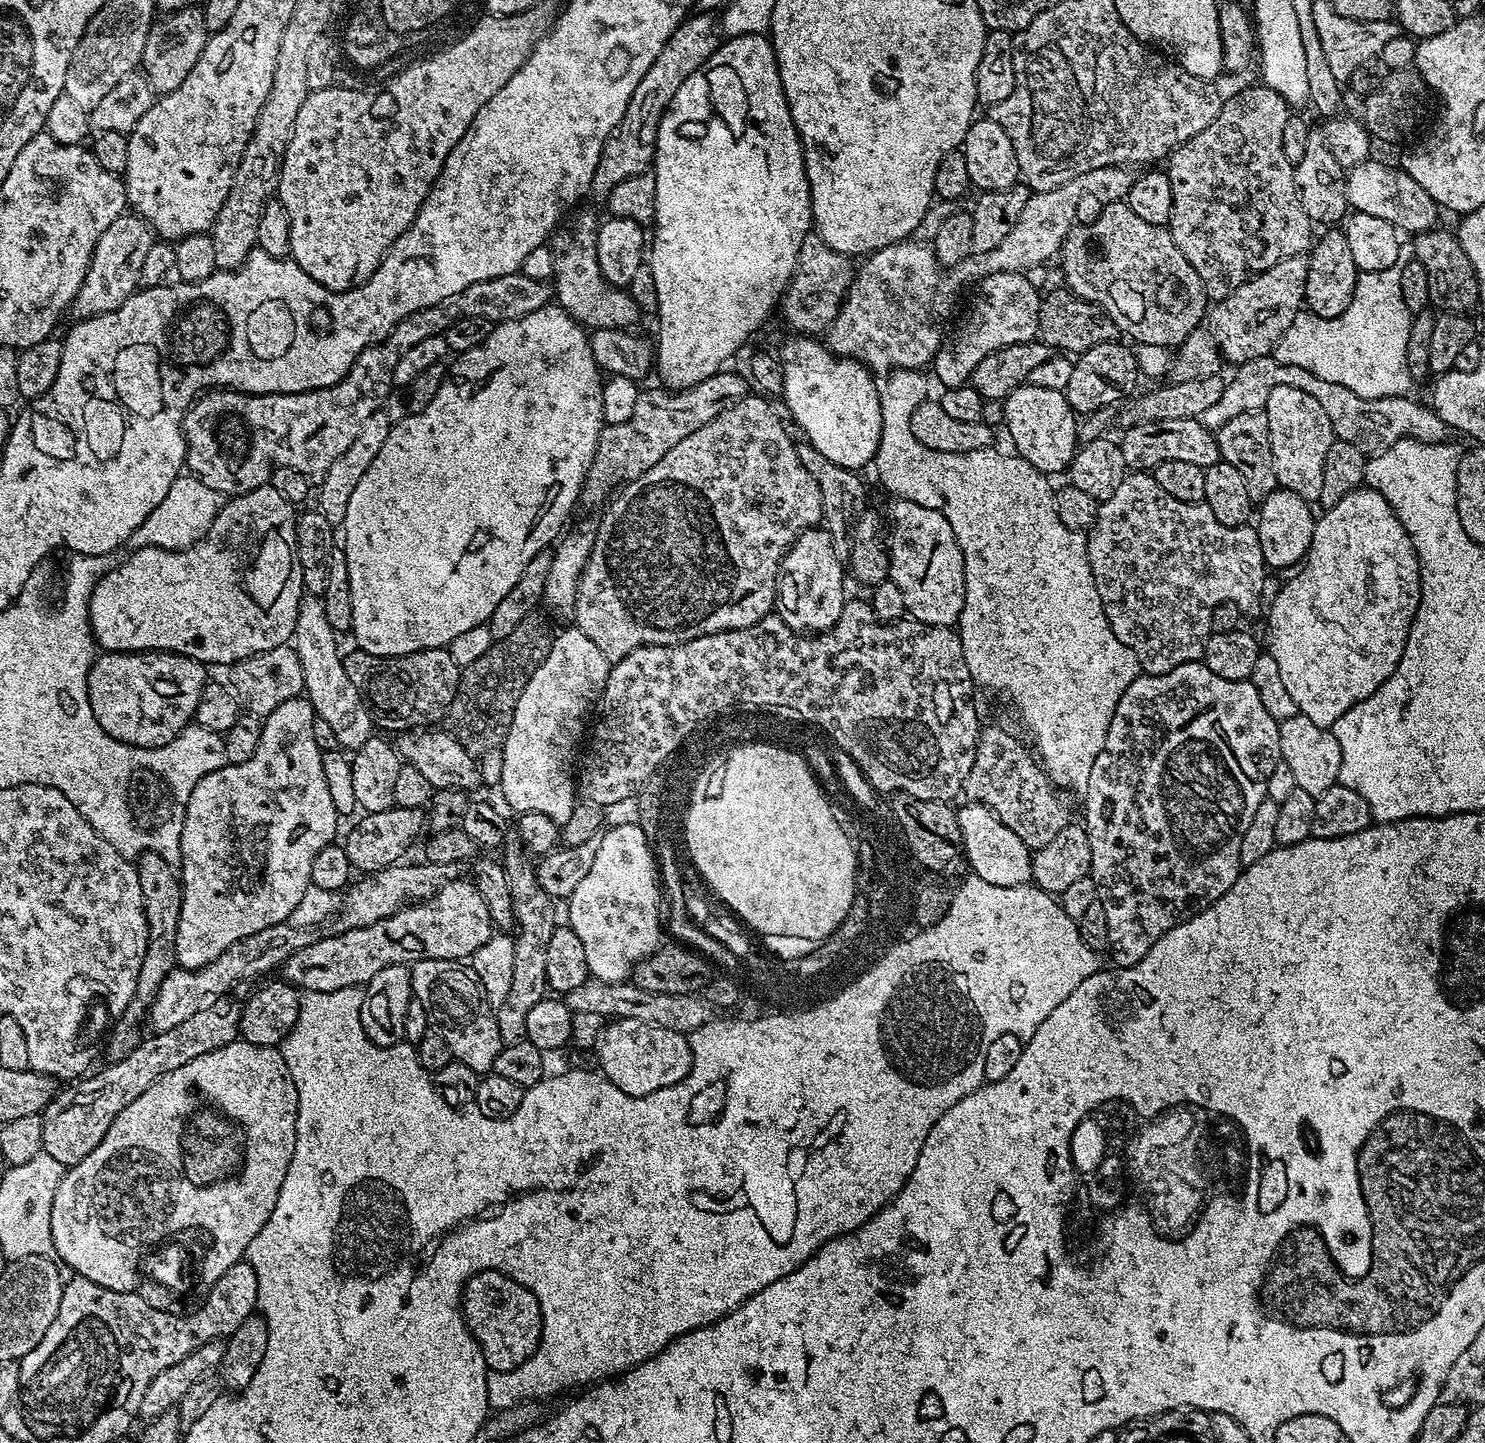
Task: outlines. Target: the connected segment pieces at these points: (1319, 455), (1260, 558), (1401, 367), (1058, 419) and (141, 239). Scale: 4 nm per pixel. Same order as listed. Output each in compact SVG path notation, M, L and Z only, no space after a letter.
M1284 384L1274 386L1262 413L1268 420L1272 471L1276 474L1277 485L1306 501L1319 501L1322 494L1322 466L1334 439L1326 410L1322 410L1322 406L1318 406L1318 401L1310 398L1306 390Z
M1144 470L1133 473L1133 476L1132 473L1125 475L1118 490L1097 507L1096 521L1087 533L1088 561L1098 598L1102 598L1104 613L1118 642L1134 650L1141 673L1157 676L1203 657L1204 643L1214 631L1212 611L1219 604L1233 604L1248 616L1262 607L1260 595L1264 576L1236 576L1240 572L1236 560L1253 560L1260 566L1264 564L1264 555L1255 527L1227 528L1213 513L1208 516L1180 514L1182 502L1170 498L1152 475Z
M1399 263L1386 270L1360 272L1350 306L1338 318L1327 320L1304 310L1290 322L1290 330L1282 334L1274 349L1280 364L1302 366L1326 382L1346 386L1367 400L1387 396L1404 396L1414 383L1407 371L1408 339L1413 313L1402 302L1402 267Z
M1025 382L1004 397L1002 407L1004 407L1004 424L1012 435L1013 446L1011 447L1020 457L1042 473L1063 473L1071 464L1072 455L1078 447L1077 417L1072 414L1064 416L1064 412L1066 413L1065 393L1058 390L1046 390L1046 386Z
M125 214L110 222L102 238L98 238L96 249L92 251L88 273L84 275L82 286L70 305L73 317L97 316L102 312L120 308L122 302L126 302L137 289L138 269L144 265L144 259L148 257L153 243L152 229L135 214Z

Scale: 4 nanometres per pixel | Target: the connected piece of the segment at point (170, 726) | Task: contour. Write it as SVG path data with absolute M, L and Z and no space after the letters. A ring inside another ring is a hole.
M104 652L93 659L92 669L88 672L88 697L90 698L90 706L94 710L94 718L98 718L102 730L106 730L106 734L110 734L116 740L121 740L124 744L132 744L135 748L162 746L174 739L183 728L187 728L193 723L198 710L198 702L202 698L202 690L206 683L204 672L206 672L205 665L201 664L199 660L180 656L177 652Z

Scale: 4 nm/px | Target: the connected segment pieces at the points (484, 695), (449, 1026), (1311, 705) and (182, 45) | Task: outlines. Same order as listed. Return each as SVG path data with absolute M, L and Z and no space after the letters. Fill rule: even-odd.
M535 612L518 622L518 627L462 671L455 698L448 706L442 722L445 731L455 737L473 756L499 749L510 728L514 706L532 672L544 660L554 637L547 620Z
M417 960L411 965L412 995L426 1006L429 1021L444 1033L446 1042L452 1051L452 1059L470 1066L470 1070L481 1074L492 1072L494 1058L498 1058L502 1047L500 1028L496 1025L493 1005L484 998L479 980L471 967L465 966L459 960Z
M1353 494L1342 498L1342 502L1338 502L1338 506L1327 509L1316 520L1320 528L1344 528L1344 544L1340 544L1340 540L1332 540L1332 536L1336 536L1336 532L1314 530L1312 541L1308 547L1308 555L1302 561L1308 565L1308 568L1301 563L1296 572L1297 576L1292 576L1289 580L1285 579L1281 583L1280 592L1271 600L1269 608L1272 609L1268 612L1266 652L1273 656L1275 662L1278 662L1282 683L1286 686L1286 693L1297 703L1299 715L1310 718L1310 722L1314 722L1314 726L1323 728L1331 728L1334 722L1338 722L1338 718L1342 718L1342 714L1346 714L1346 710L1350 710L1358 702L1362 702L1367 696L1374 694L1374 690L1378 690L1378 686L1382 686L1382 682L1386 682L1386 678L1390 678L1390 674L1394 674L1394 670L1402 658L1402 650L1406 646L1410 626L1414 622L1416 611L1420 605L1420 563L1406 530L1400 525L1398 518L1392 513L1392 509L1389 508L1386 501L1379 498L1359 500L1358 497L1359 495ZM1340 560L1344 560L1344 568L1352 568L1352 580L1344 580L1344 576L1340 576Z
M200 6L177 8L163 13L164 17L157 19L148 31L144 53L140 59L142 71L148 78L148 85L153 93L172 92L184 81L186 74L194 66L194 62L202 54L210 35L204 21L204 10Z

